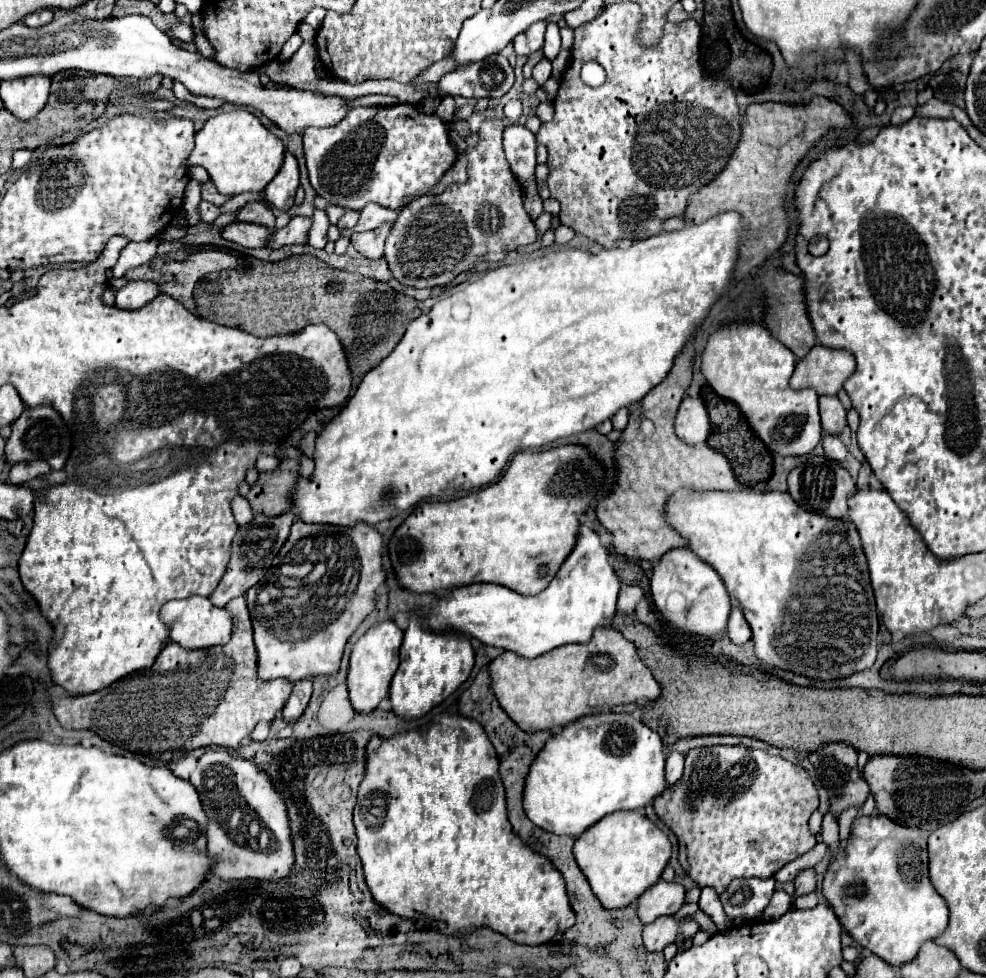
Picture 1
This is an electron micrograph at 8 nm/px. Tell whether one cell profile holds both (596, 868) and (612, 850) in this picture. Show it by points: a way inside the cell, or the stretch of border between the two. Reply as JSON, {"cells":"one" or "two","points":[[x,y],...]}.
{"cells":"one","points":[[608,862]]}

